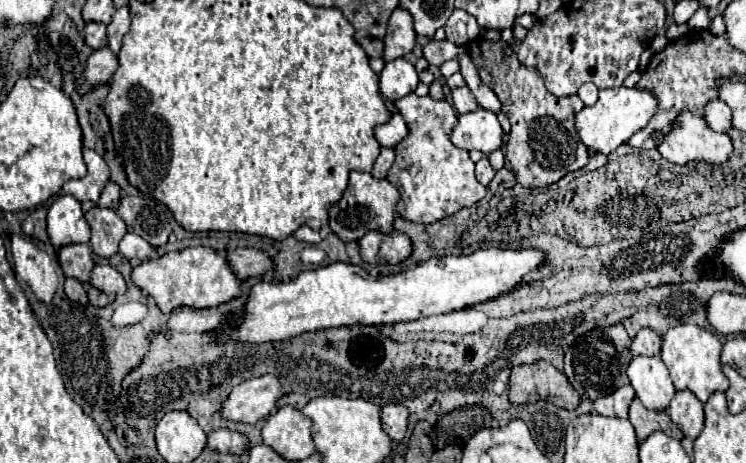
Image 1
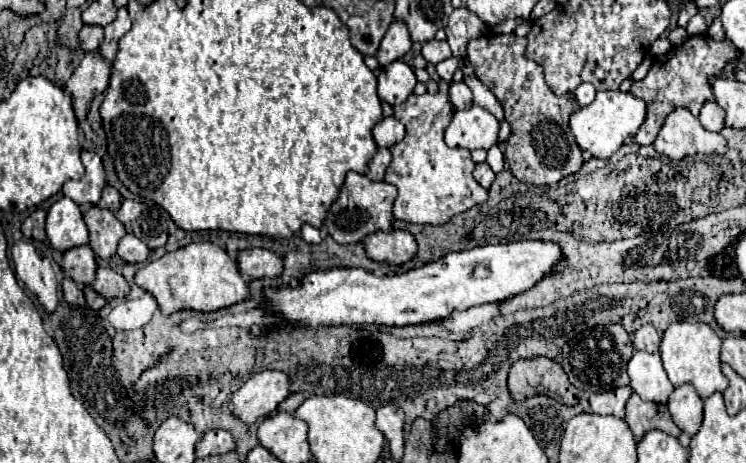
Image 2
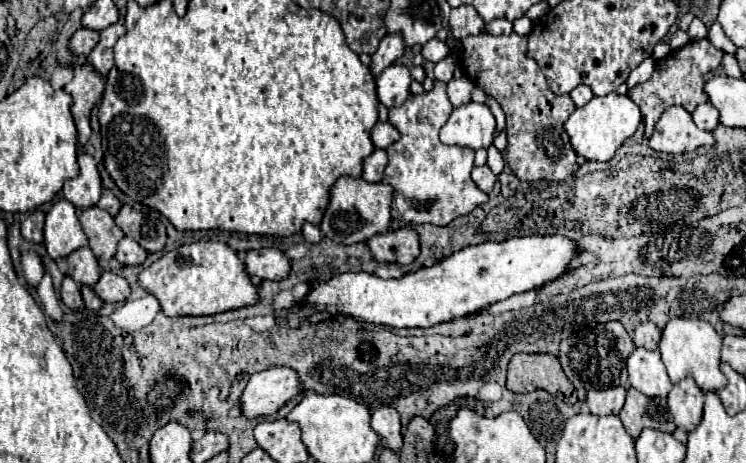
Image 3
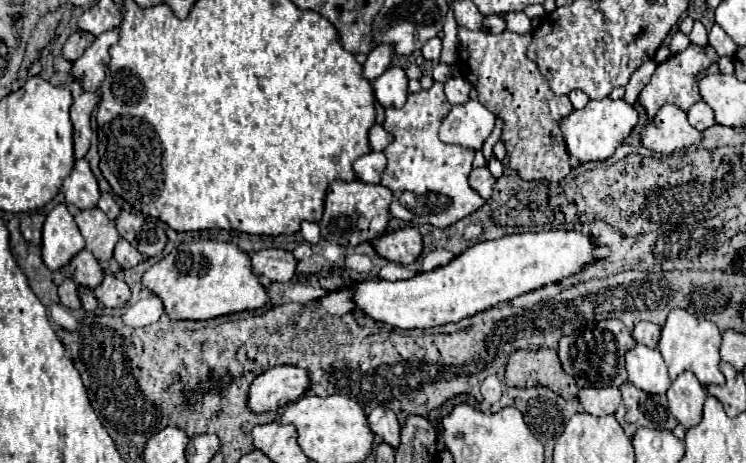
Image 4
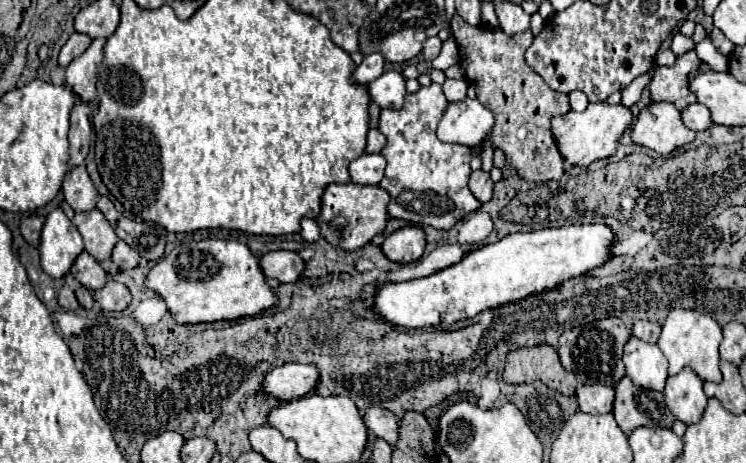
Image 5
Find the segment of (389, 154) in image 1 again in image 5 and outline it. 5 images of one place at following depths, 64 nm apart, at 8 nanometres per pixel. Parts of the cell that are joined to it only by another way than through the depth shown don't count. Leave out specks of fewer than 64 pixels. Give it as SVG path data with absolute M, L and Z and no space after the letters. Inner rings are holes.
M362 154L360 158L350 162L350 176L352 182L356 184L378 184L384 176L384 168L386 168L386 160L382 154Z

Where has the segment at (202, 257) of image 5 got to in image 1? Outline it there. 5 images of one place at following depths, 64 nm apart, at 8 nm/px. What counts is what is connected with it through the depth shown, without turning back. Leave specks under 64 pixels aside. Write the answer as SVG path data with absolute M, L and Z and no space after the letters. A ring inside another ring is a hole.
M196 246L180 252L166 252L160 258L148 258L132 268L132 282L154 298L156 306L170 314L174 308L190 306L190 308L212 308L224 304L240 294L240 282L228 266L226 258L220 256L212 248Z

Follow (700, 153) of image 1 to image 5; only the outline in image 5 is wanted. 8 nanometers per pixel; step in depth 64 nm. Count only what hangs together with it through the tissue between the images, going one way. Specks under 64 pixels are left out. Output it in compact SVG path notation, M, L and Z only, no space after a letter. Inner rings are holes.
M668 102L648 104L640 110L632 126L632 140L660 156L668 156L674 148L692 142L694 136L696 132L684 126L680 110Z

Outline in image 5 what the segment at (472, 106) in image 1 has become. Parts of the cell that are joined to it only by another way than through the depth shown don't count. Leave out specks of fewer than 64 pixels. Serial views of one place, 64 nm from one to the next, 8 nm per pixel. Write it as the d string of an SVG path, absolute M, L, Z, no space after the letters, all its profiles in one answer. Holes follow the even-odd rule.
M460 78L460 80L446 80L444 82L444 94L448 98L448 102L460 102L466 98L468 92L468 80Z

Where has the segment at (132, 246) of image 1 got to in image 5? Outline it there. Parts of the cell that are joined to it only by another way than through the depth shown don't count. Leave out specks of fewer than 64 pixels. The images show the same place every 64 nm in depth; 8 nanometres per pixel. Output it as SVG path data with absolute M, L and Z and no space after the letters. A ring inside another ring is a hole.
M118 242L114 246L114 252L112 252L112 260L114 264L120 268L120 270L130 270L130 268L136 268L138 262L140 262L140 256L136 250L132 250L126 242Z

